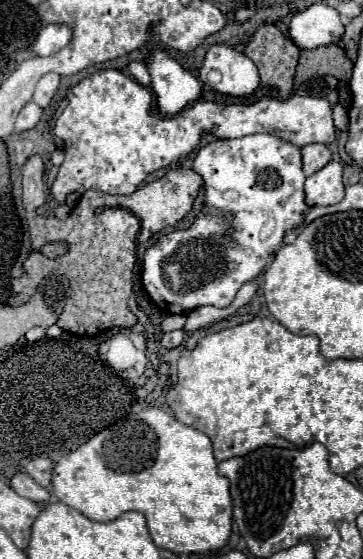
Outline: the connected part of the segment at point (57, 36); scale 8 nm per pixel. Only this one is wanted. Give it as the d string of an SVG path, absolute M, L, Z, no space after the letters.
M46 25L38 33L36 41L32 43L32 51L36 55L46 57L46 55L52 55L52 53L64 49L70 41L72 41L72 29L70 27L64 27L64 25Z

